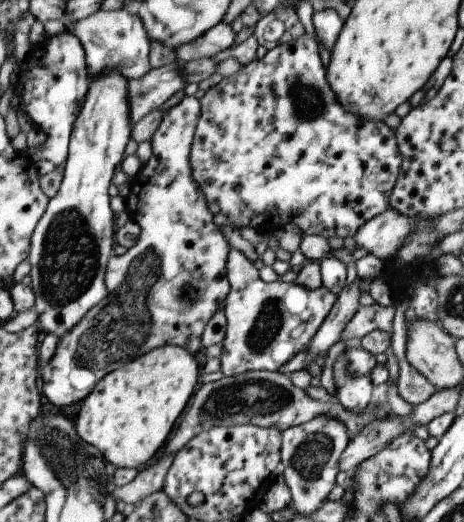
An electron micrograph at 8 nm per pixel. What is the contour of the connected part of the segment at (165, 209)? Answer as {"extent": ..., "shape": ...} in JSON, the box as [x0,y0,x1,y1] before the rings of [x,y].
{"extent":[39,95,230,410],"shape":[[[183,95],[177,104],[162,112],[159,124],[155,132],[148,140],[151,148],[151,155],[147,162],[132,176],[129,181],[129,194],[124,198],[124,204],[128,211],[128,218],[135,221],[140,226],[140,233],[137,242],[130,246],[128,250],[121,255],[109,255],[106,267],[104,270],[104,285],[107,289],[107,294],[103,300],[94,304],[85,314],[79,319],[77,324],[74,324],[65,334],[58,340],[54,348],[54,354],[49,362],[39,368],[39,389],[41,396],[47,406],[56,410],[60,410],[63,406],[71,406],[80,400],[83,400],[91,389],[95,386],[97,380],[101,380],[105,374],[109,374],[115,368],[121,368],[123,362],[131,362],[137,356],[143,356],[147,352],[151,352],[153,348],[159,346],[171,345],[186,350],[189,354],[195,355],[198,348],[201,346],[200,338],[205,328],[206,322],[213,316],[217,309],[221,309],[225,304],[227,293],[229,292],[228,280],[226,279],[226,260],[230,251],[230,246],[227,240],[223,237],[220,227],[216,227],[211,219],[213,214],[209,212],[205,197],[199,185],[193,180],[191,167],[189,164],[189,153],[192,145],[192,138],[196,127],[196,120],[200,111],[200,102],[197,98]]]}

